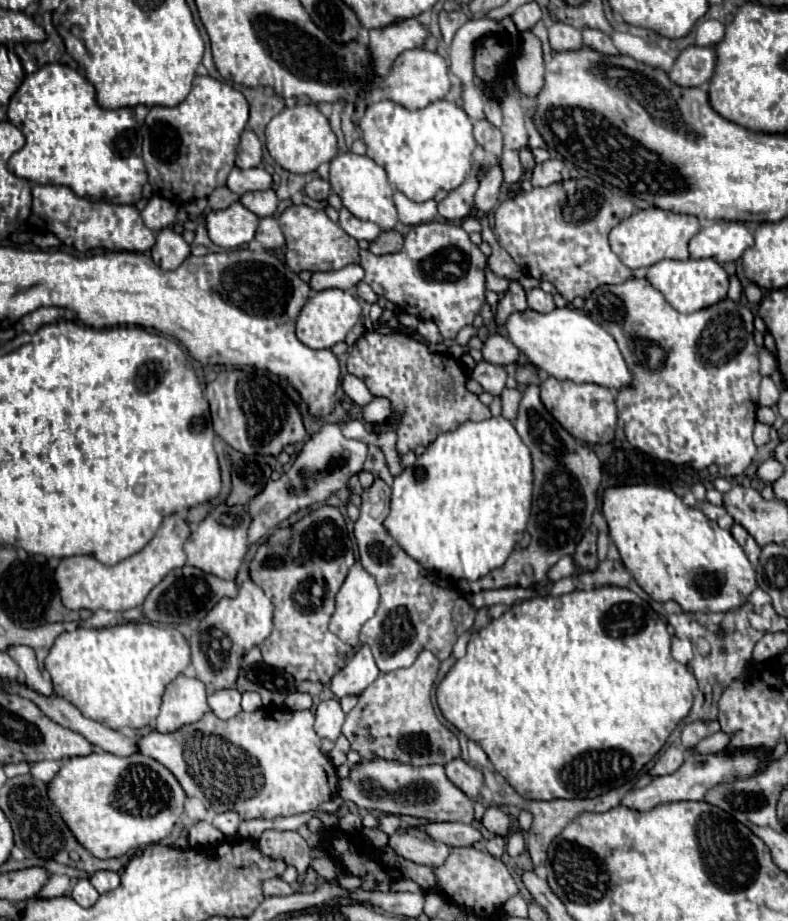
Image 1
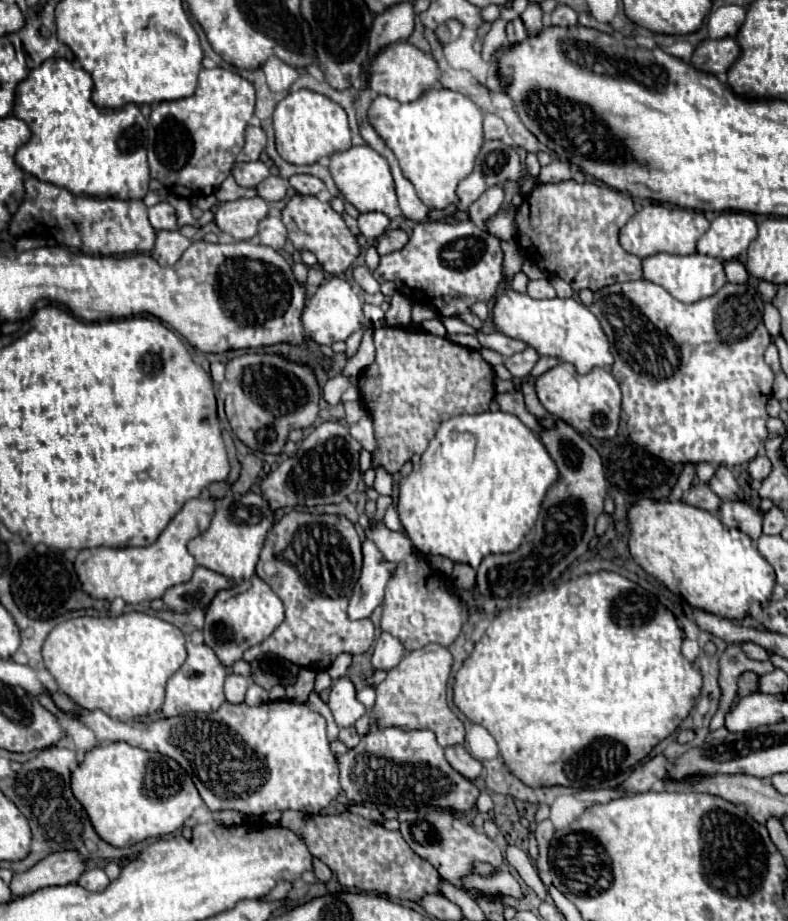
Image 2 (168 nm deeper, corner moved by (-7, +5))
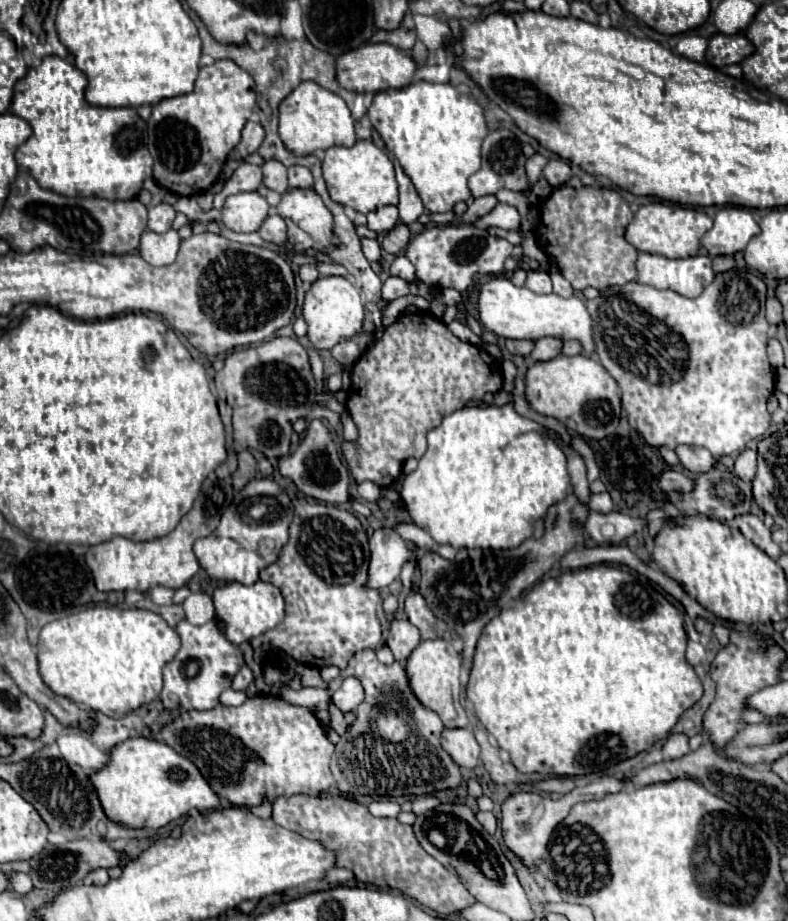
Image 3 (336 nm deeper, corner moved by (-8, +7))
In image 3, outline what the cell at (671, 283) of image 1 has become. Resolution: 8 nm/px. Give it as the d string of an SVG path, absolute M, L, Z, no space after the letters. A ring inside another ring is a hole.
M638 253L636 271L642 285L652 285L656 289L672 289L684 297L698 297L714 279L710 257L696 255L686 259L668 259L662 255Z

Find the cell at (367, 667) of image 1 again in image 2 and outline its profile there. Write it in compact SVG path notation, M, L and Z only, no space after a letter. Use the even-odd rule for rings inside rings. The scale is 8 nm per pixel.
M381 633L375 639L375 647L373 647L373 655L371 655L371 669L389 671L401 661L403 655L405 655L405 649L399 643L399 639L395 639L389 633Z

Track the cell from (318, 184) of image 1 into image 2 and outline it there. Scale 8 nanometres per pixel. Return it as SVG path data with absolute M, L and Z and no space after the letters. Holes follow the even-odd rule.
M293 175L289 179L289 183L301 195L317 195L319 191L325 189L325 183L319 177L313 177L313 175Z

